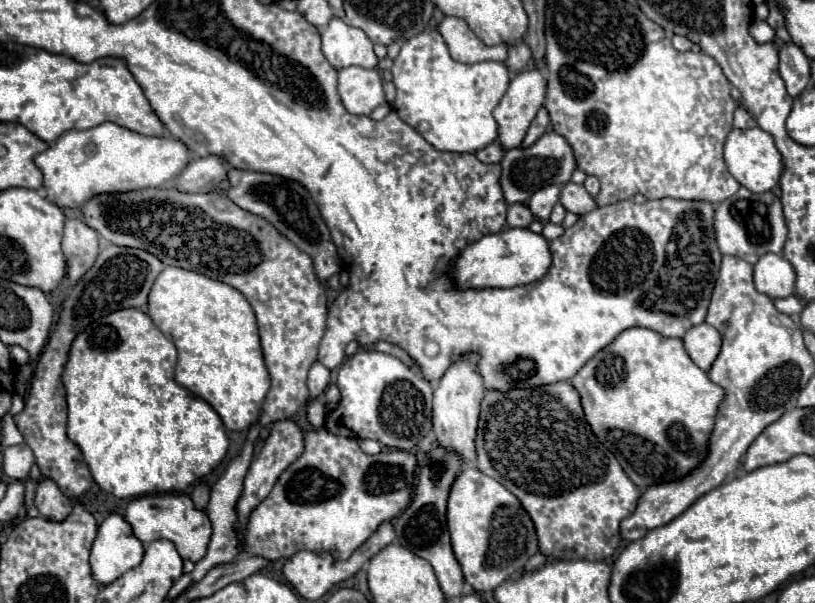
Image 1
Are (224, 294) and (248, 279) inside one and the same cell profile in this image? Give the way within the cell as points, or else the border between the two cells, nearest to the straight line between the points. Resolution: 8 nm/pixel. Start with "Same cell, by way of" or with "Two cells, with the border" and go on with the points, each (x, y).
Two cells, with the border (193, 270), (199, 272), (199, 274), (209, 276), (213, 280), (229, 284), (229, 286), (239, 290), (247, 298), (247, 302), (251, 304), (257, 321)

